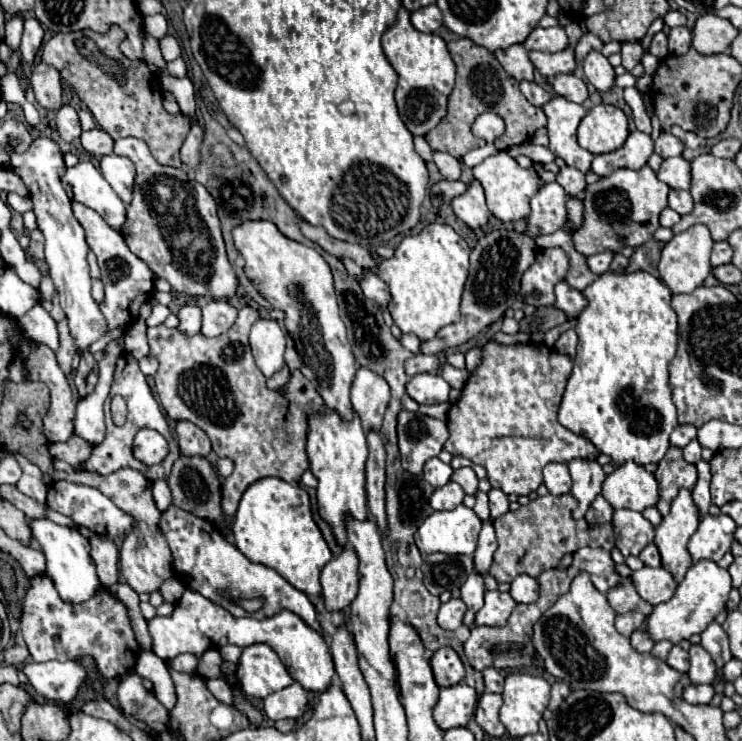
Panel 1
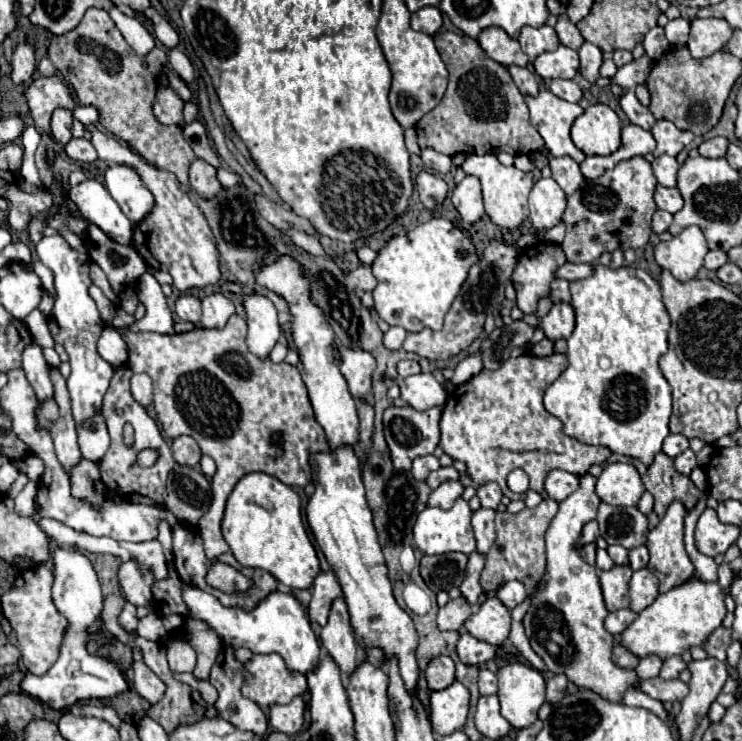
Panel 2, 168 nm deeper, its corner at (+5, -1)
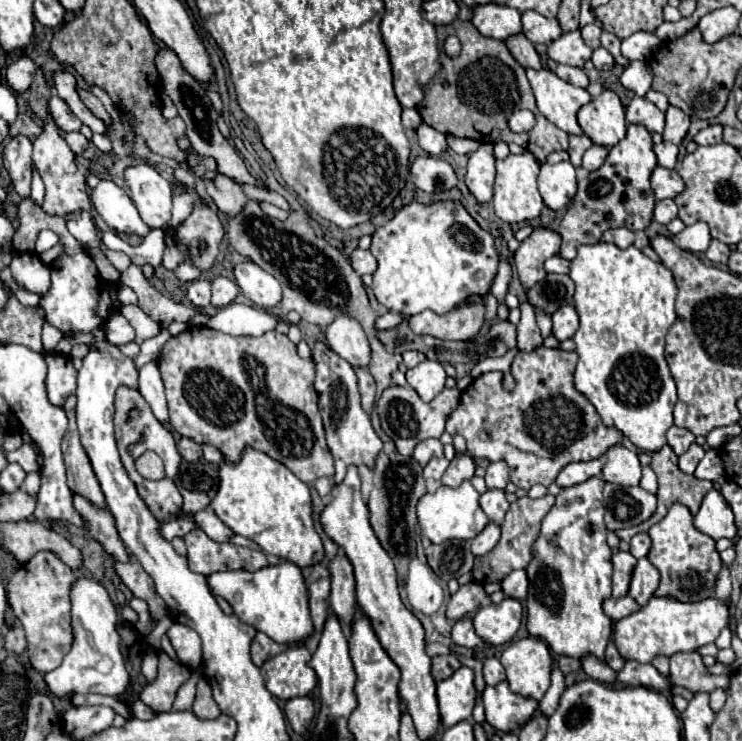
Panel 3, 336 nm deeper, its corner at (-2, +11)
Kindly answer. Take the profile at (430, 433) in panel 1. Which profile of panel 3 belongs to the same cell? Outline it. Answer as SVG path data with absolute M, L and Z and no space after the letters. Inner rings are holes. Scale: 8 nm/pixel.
M389 386L381 398L379 398L379 416L381 416L381 426L385 430L385 434L395 442L399 454L403 456L411 456L413 448L427 440L427 438L439 438L445 432L445 420L449 416L449 412L455 408L455 404L459 402L459 390L457 388L443 388L441 394L437 398L433 398L431 402L423 402L419 398L419 394L413 388L401 388L401 386Z

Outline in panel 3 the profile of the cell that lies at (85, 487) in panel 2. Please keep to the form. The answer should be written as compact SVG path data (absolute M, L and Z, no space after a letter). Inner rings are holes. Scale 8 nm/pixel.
M77 494L73 498L75 508L79 508L79 514L83 516L83 520L87 520L87 530L89 534L99 540L103 544L103 548L119 562L127 562L127 550L123 546L123 542L119 540L117 528L115 528L115 518L111 514L109 508L101 508L97 504L93 504L91 500L87 500L85 496Z

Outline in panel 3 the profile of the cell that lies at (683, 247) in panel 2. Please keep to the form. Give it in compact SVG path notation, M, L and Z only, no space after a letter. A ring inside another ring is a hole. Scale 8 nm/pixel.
M697 222L691 226L685 226L679 234L673 236L677 246L687 252L707 252L711 244L711 234L705 222Z

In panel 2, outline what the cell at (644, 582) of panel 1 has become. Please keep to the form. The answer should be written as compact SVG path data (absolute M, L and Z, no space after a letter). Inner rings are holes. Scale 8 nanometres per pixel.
M636 570L630 580L630 610L642 612L658 596L658 578L648 570Z

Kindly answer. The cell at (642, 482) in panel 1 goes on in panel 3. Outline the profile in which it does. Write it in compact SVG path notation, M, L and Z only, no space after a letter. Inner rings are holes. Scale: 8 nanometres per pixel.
M617 444L605 452L603 480L619 486L639 486L641 464L635 452Z

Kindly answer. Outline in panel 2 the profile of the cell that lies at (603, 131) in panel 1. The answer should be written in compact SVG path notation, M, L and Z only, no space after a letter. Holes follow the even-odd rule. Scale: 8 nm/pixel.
M594 104L572 124L572 140L586 154L608 156L620 146L622 122L606 104Z

